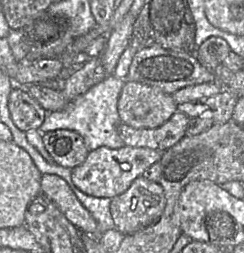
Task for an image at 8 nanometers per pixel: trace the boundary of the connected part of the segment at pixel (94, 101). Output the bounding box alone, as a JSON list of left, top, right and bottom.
[37,75,127,150]

